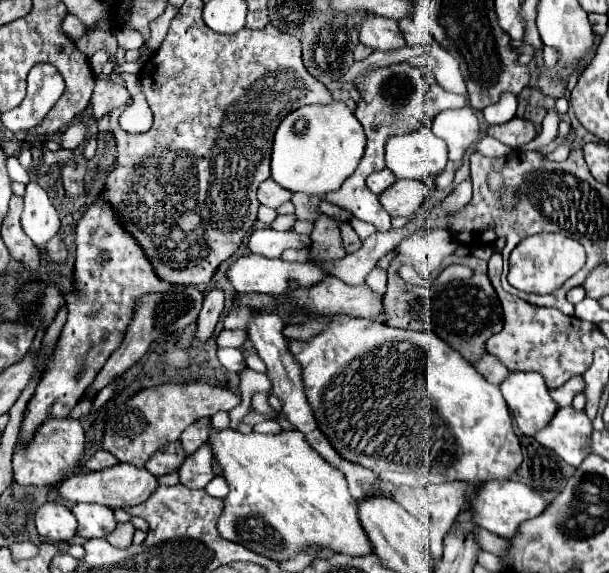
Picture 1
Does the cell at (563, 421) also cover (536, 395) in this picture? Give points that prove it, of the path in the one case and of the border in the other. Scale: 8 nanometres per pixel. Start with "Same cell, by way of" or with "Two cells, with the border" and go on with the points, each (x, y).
Two cells, with the border (534, 437), (536, 432), (548, 426), (559, 408)

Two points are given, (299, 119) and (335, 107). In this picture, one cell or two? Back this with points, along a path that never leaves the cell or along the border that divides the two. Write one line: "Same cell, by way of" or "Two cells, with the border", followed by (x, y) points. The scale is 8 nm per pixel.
Same cell, by way of (315, 112)

